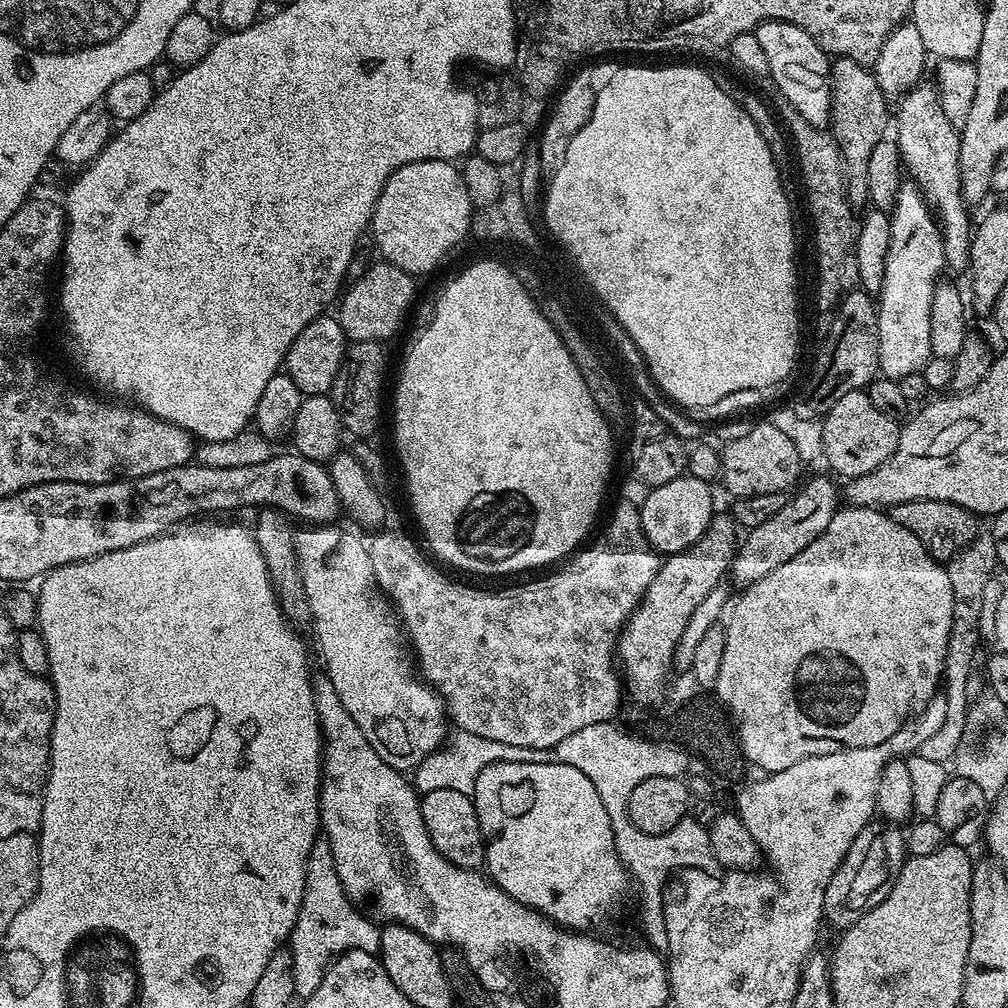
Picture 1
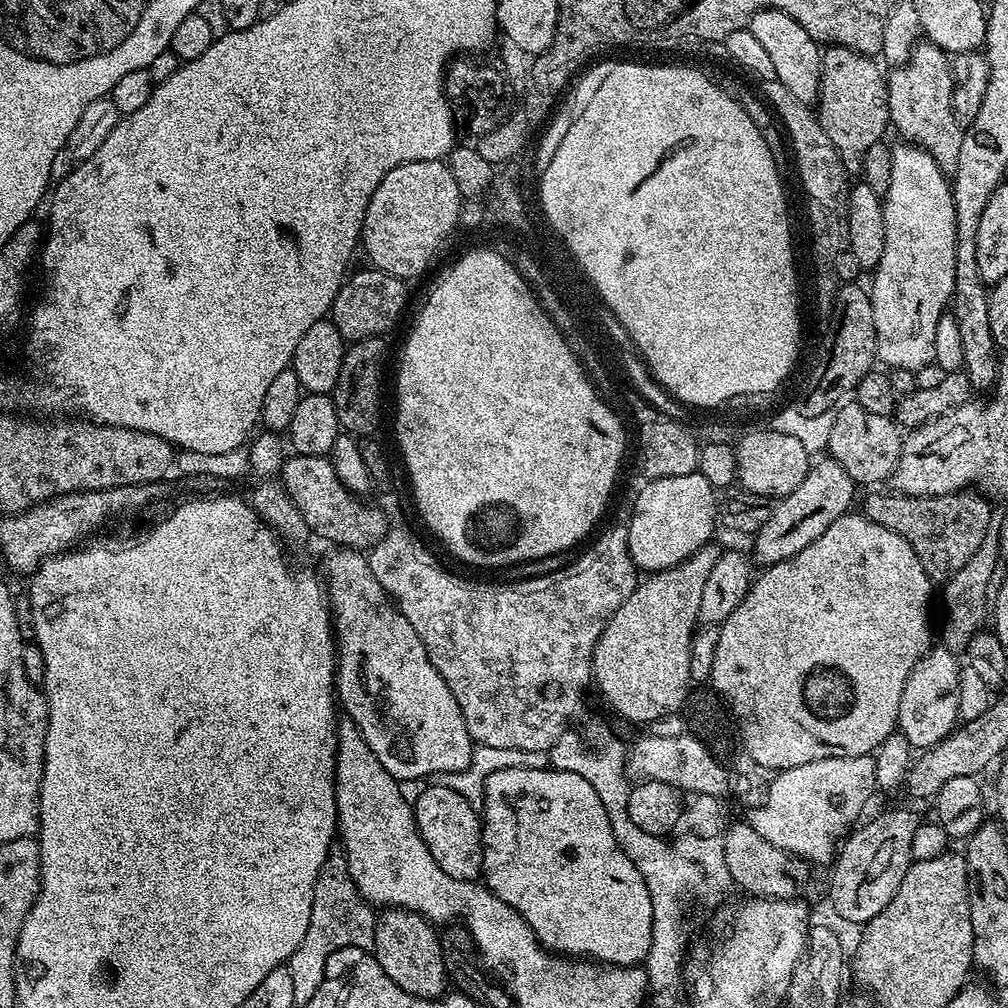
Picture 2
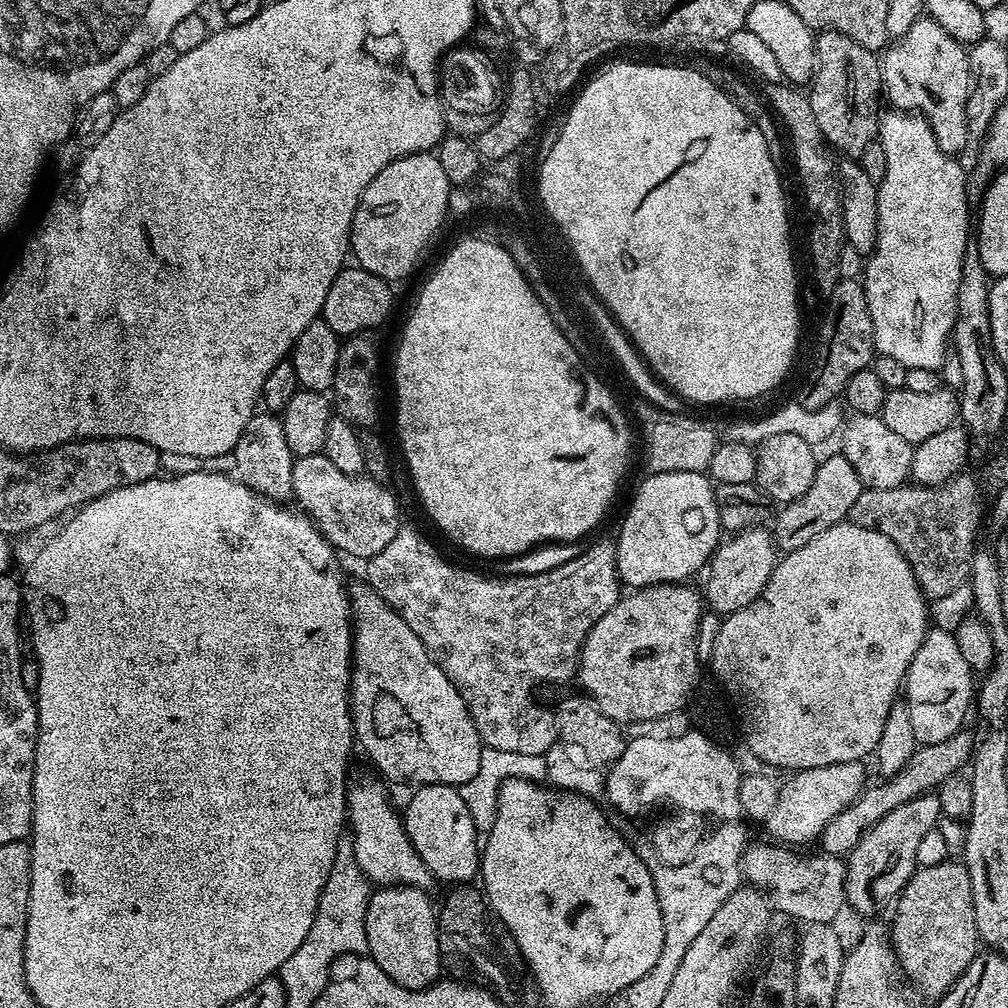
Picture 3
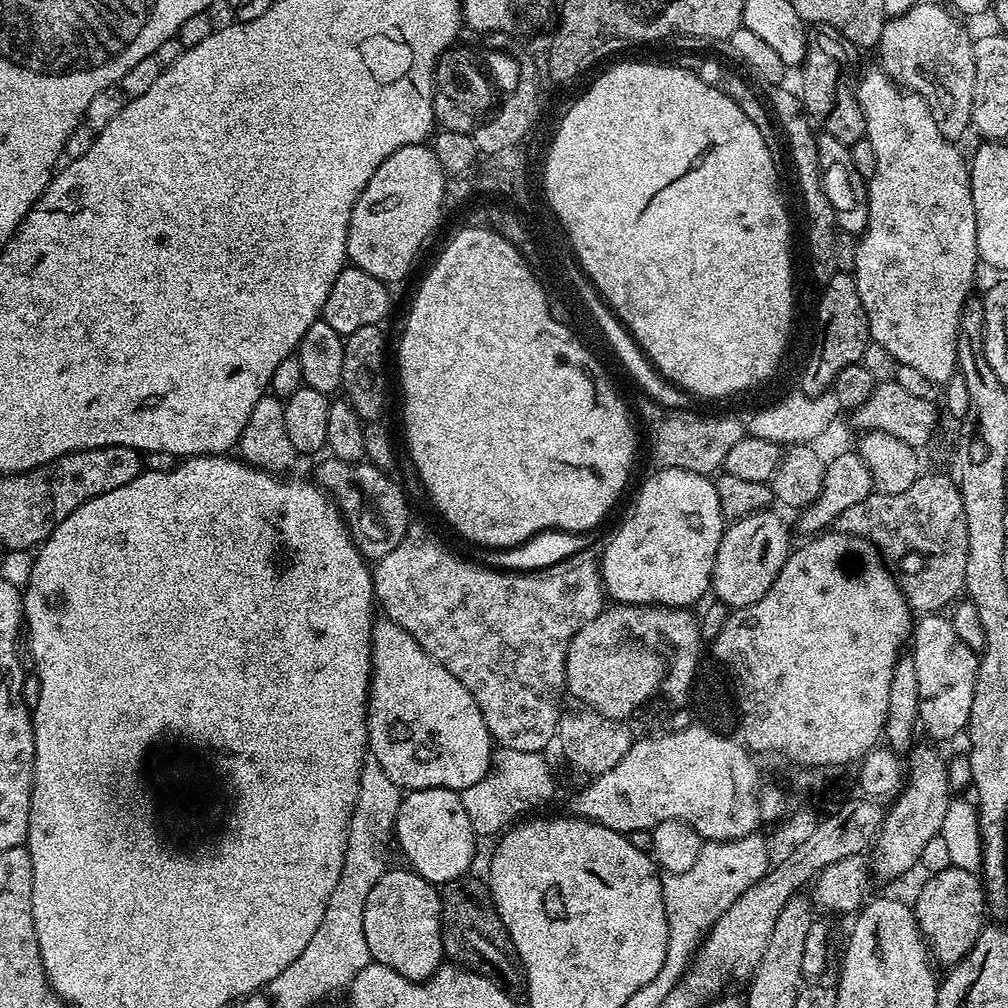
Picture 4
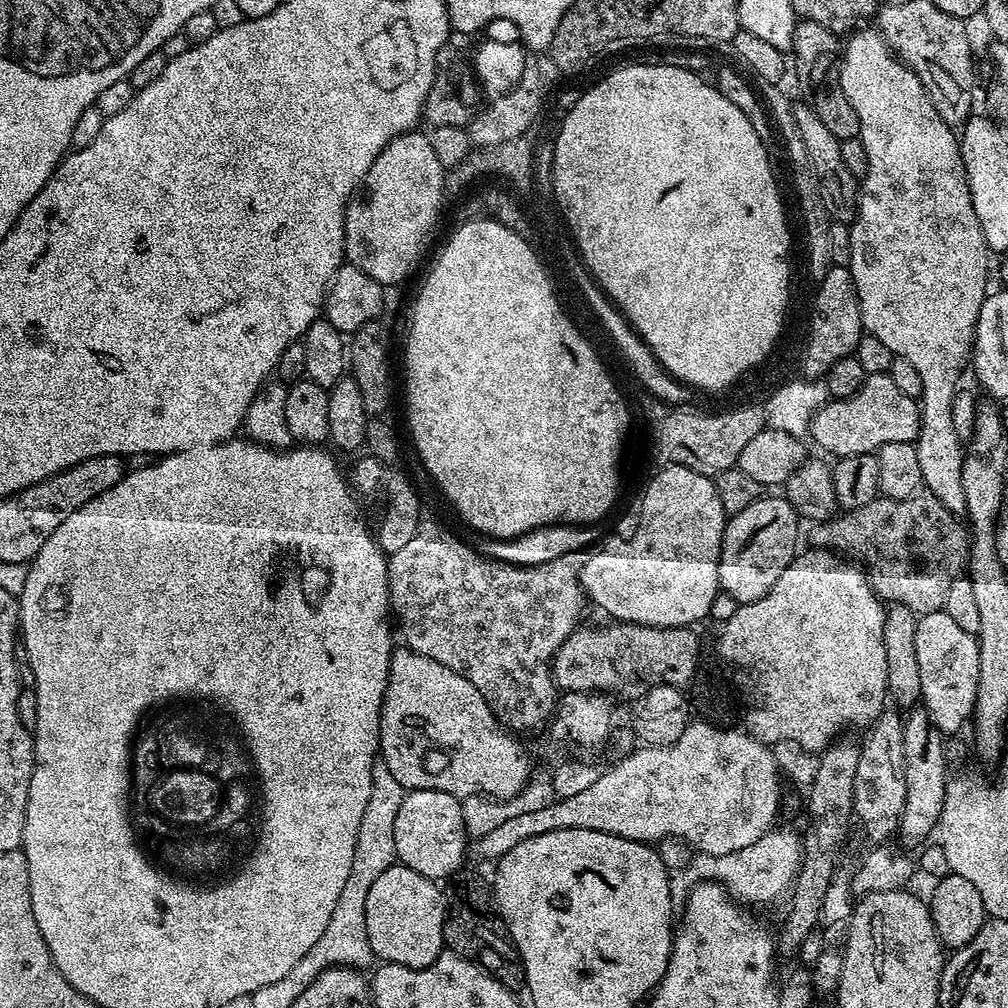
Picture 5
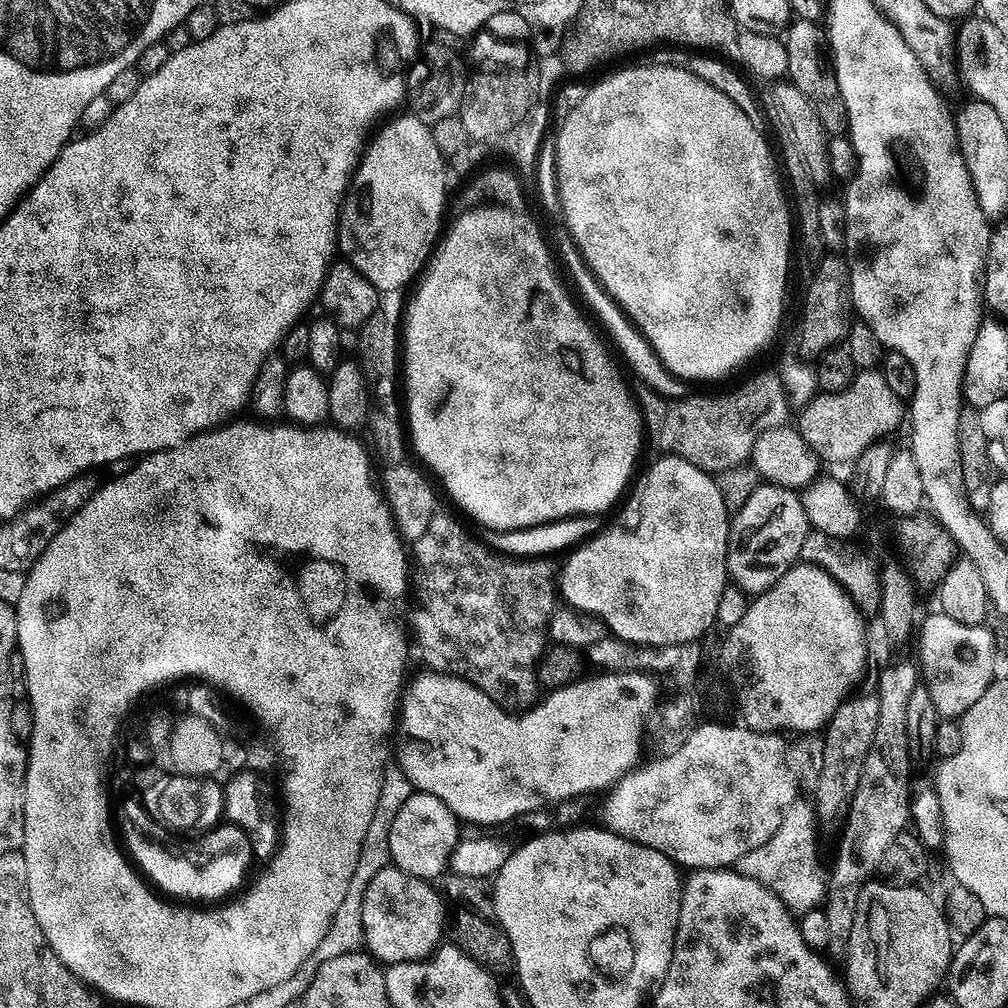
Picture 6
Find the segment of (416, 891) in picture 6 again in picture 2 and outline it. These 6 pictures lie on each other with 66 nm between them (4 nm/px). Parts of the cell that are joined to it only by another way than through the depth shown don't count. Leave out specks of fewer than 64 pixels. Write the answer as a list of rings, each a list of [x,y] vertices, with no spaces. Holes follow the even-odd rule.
[[[395,906],[389,909],[377,915],[375,924],[375,945],[370,951],[376,957],[378,966],[382,966],[382,970],[386,970],[389,978],[393,982],[398,982],[398,986],[402,986],[406,994],[414,994],[427,1000],[435,1000],[436,997],[445,995],[449,979],[442,958],[439,933],[417,912]]]

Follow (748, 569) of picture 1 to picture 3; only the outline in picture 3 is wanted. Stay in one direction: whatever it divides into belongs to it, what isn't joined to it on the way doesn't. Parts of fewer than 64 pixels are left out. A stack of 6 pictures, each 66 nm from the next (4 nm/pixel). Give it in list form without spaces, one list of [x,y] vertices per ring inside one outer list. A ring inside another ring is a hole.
[[[833,454],[819,461],[816,465],[814,482],[810,482],[810,488],[802,498],[783,505],[775,513],[774,523],[770,532],[774,537],[775,547],[781,553],[798,550],[798,546],[806,546],[810,538],[818,538],[822,530],[830,530],[830,526],[839,524],[849,519],[848,512],[857,501],[861,491],[865,489],[864,483],[858,478],[854,466],[846,462],[846,458],[839,454]]]

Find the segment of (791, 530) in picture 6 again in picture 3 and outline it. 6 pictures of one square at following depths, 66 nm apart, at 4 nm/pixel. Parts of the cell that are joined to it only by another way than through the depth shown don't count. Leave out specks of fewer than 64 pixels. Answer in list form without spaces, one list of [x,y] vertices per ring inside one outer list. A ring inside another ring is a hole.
[[[752,528],[725,539],[713,553],[706,568],[708,576],[702,594],[709,611],[725,616],[748,606],[765,588],[777,559],[775,541],[767,529]]]

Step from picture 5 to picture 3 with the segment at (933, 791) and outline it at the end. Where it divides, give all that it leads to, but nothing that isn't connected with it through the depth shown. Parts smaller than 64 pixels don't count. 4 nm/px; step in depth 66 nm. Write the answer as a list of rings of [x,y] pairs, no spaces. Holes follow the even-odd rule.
[[[935,794],[916,796],[890,810],[846,857],[844,899],[847,907],[853,908],[860,916],[872,916],[887,900],[888,903],[895,901],[917,869],[915,854],[918,842],[927,831],[935,829],[941,819],[940,803]]]

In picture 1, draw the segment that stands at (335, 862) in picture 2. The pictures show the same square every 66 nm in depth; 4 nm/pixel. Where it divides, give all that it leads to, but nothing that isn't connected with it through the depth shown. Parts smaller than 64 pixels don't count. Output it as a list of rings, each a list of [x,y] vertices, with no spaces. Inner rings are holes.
[[[317,839],[316,845],[308,855],[304,897],[290,937],[294,990],[297,997],[303,998],[314,994],[329,964],[342,953],[350,950],[379,953],[381,929],[372,925],[356,908],[359,907],[349,898],[342,886],[342,878],[338,878],[338,870],[334,866],[334,854],[327,839]]]

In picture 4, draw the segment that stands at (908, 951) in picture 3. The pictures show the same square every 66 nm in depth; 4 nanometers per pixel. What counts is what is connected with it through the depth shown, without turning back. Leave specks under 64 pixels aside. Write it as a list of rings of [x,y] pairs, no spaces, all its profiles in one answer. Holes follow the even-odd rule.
[[[953,867],[929,875],[926,880],[928,881],[921,886],[916,904],[914,903],[916,925],[924,943],[928,945],[933,961],[937,965],[951,966],[971,950],[986,926],[986,897],[982,881],[976,872]]]

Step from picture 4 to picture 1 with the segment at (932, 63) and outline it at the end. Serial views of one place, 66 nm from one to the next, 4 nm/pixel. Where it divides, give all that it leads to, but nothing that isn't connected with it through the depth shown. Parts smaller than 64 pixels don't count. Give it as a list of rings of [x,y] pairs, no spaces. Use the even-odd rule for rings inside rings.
[[[921,82],[905,96],[899,97],[894,108],[894,139],[900,148],[903,167],[914,181],[919,193],[928,201],[939,225],[944,243],[944,263],[954,271],[965,271],[970,258],[974,220],[968,217],[969,205],[962,198],[962,182],[958,154],[960,134],[950,126],[950,118],[942,114],[940,95],[931,83]]]

